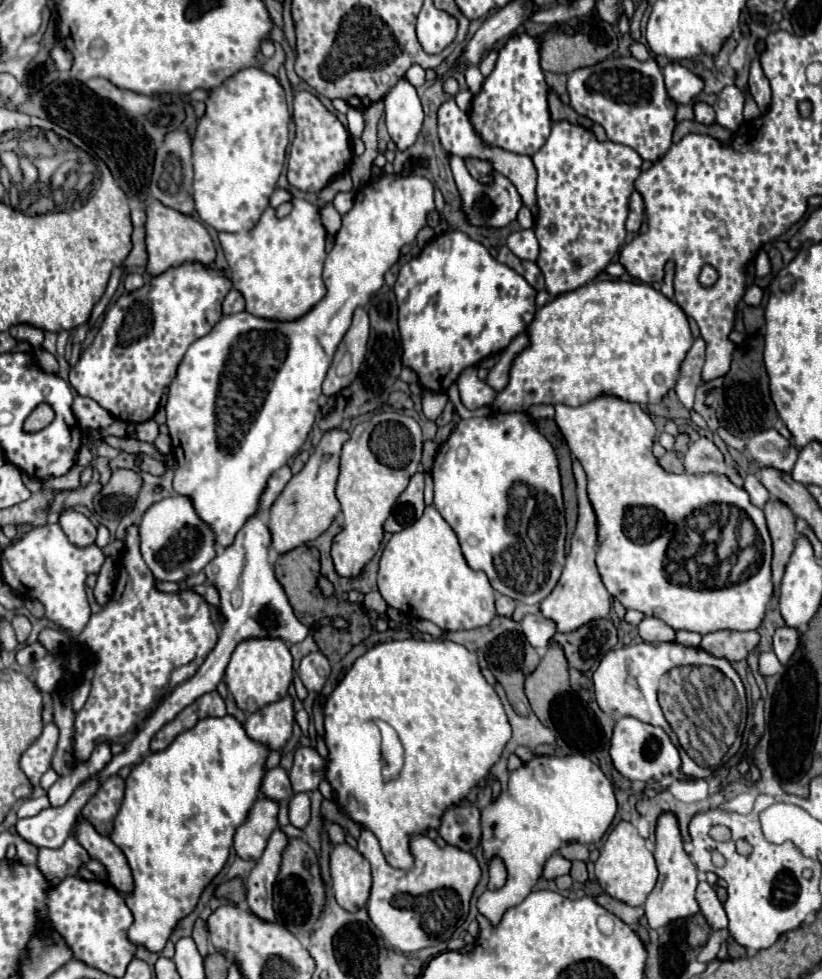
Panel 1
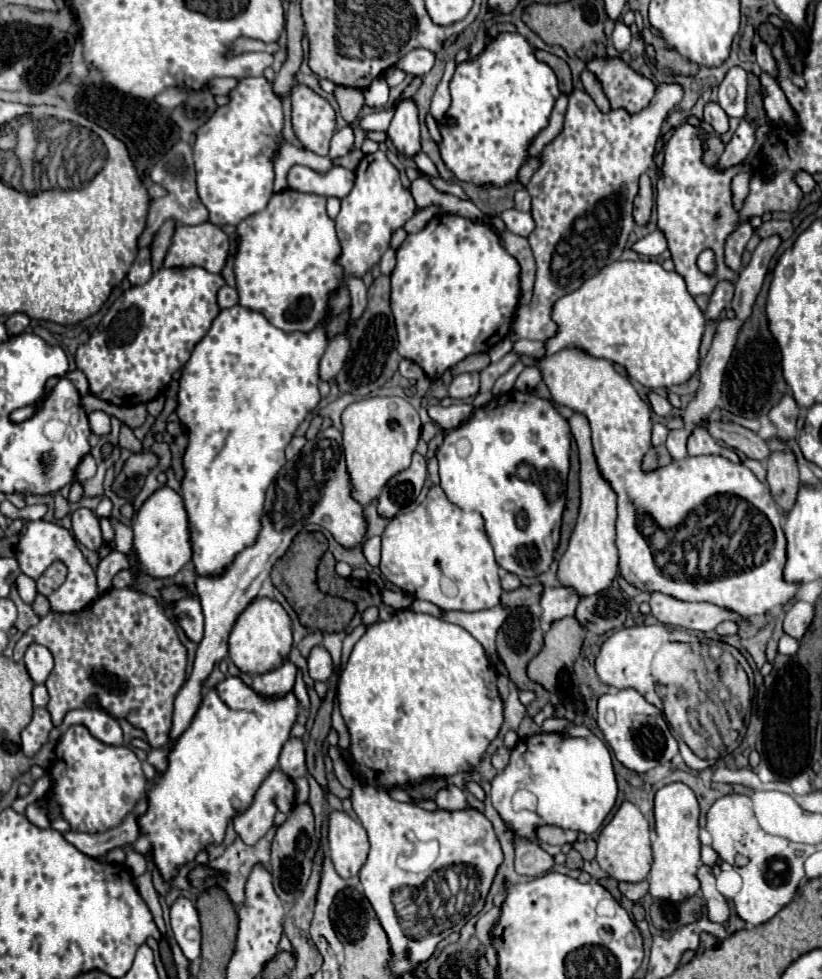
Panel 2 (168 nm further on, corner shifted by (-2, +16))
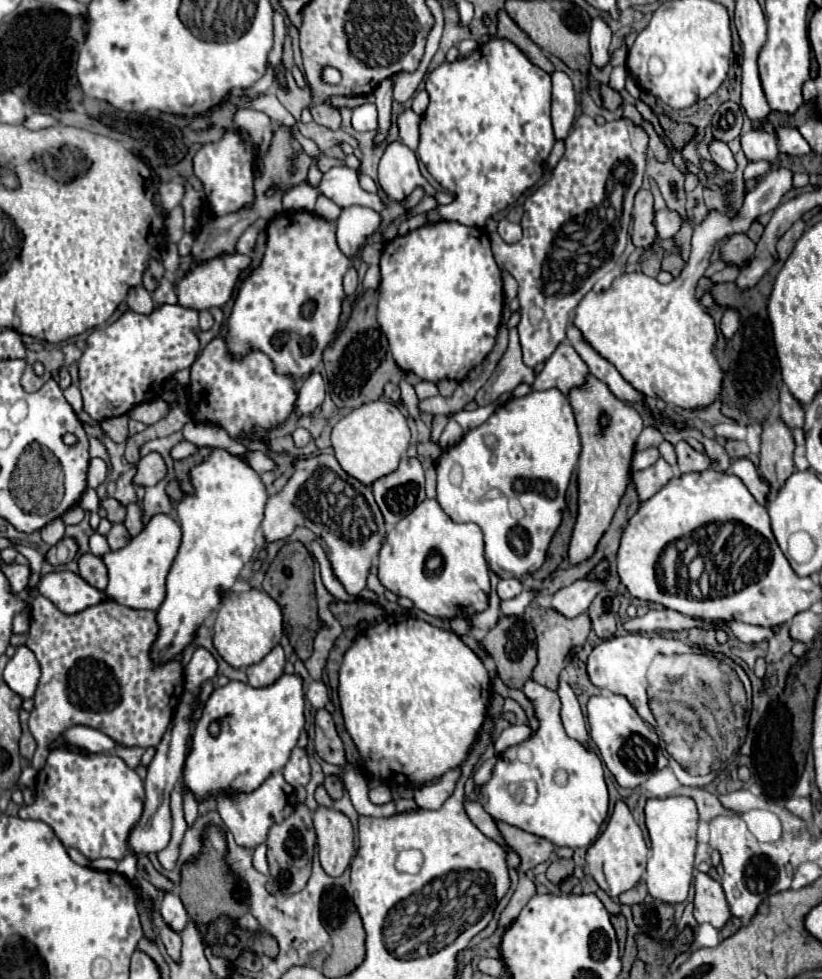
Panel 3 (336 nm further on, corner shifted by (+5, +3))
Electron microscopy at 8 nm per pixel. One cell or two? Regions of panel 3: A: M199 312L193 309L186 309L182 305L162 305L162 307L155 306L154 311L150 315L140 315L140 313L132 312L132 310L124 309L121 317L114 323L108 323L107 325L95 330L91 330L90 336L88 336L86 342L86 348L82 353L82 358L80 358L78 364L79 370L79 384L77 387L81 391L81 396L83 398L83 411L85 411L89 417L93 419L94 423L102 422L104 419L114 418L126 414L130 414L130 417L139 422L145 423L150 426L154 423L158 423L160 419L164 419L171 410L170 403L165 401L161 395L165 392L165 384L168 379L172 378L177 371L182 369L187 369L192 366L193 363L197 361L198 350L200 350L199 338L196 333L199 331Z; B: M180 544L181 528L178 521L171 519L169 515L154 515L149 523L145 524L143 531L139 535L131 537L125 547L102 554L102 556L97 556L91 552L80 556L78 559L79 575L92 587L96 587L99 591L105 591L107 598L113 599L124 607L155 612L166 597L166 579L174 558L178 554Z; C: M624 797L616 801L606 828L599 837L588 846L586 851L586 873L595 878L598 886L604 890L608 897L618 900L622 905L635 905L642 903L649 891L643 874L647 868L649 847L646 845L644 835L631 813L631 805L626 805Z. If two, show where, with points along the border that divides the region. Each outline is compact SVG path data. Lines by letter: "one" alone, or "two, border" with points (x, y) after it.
A: two, border (160, 397), (140, 402), (130, 413)
B: two, border (101, 556), (100, 558), (105, 565), (108, 575), (105, 590)
C: two, border (642, 879), (625, 890), (618, 899)

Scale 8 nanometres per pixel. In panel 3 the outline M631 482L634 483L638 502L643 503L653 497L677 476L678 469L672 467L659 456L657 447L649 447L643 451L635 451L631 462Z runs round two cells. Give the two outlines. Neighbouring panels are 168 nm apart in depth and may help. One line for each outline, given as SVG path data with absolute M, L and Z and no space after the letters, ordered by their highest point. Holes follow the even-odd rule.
M649 447L643 451L635 451L634 456L632 456L631 472L633 473L651 467L658 461L658 458L659 451L657 447Z
M659 456L658 461L651 467L633 472L631 482L636 488L638 502L643 503L656 495L677 474L678 469L668 465L662 456Z

